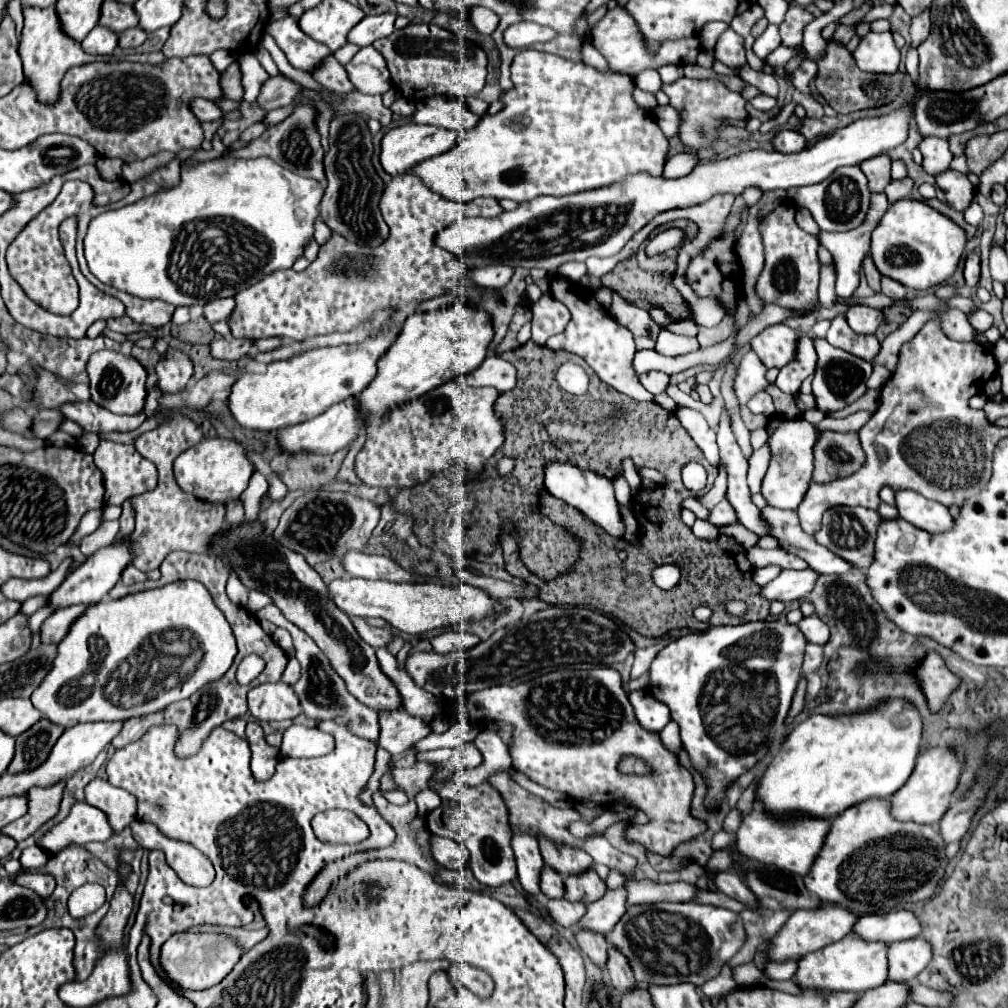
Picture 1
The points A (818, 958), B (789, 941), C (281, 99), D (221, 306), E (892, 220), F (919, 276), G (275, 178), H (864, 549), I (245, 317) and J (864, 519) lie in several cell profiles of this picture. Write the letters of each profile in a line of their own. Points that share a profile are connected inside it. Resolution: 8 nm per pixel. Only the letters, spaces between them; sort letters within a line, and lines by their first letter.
A
B
C
D
E F
G
H J
I

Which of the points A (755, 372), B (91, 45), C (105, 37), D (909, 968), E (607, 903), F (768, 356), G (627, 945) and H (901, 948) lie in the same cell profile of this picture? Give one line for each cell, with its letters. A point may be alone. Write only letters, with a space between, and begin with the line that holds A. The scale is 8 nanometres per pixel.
A
B C
D H
E
F
G

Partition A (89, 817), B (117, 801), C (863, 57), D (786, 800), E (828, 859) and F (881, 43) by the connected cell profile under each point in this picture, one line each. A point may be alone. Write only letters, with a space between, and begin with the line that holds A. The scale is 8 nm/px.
A
B
C F
D
E

